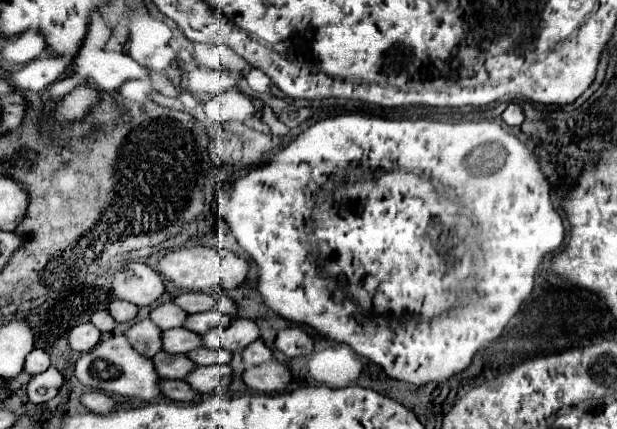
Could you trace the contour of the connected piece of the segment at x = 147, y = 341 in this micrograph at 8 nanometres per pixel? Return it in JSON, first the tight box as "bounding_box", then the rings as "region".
{"bounding_box":[127,320,163,358],"region":[[[141,320],[141,322],[135,322],[129,330],[127,330],[127,340],[131,342],[131,346],[147,356],[147,358],[153,358],[157,352],[163,350],[163,342],[161,342],[161,334],[163,330],[153,322],[153,320]]]}

